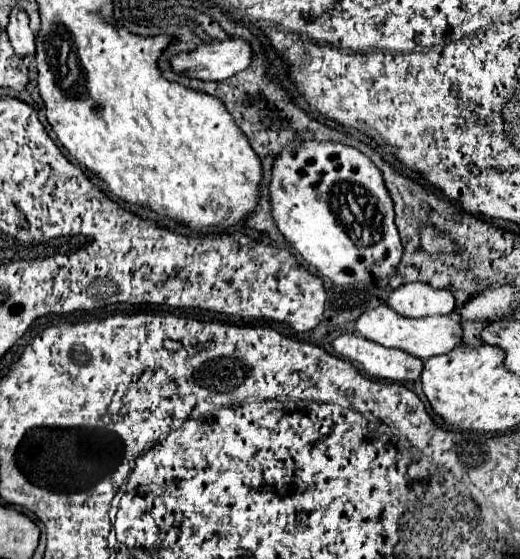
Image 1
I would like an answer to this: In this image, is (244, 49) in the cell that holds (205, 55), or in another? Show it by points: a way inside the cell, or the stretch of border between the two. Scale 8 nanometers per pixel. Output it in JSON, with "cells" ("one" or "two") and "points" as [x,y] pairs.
{"cells":"one","points":[[238,58]]}

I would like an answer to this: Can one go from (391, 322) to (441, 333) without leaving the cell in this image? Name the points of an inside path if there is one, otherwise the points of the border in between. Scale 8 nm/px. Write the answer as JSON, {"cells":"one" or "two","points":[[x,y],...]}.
{"cells":"one","points":[[401,333]]}

